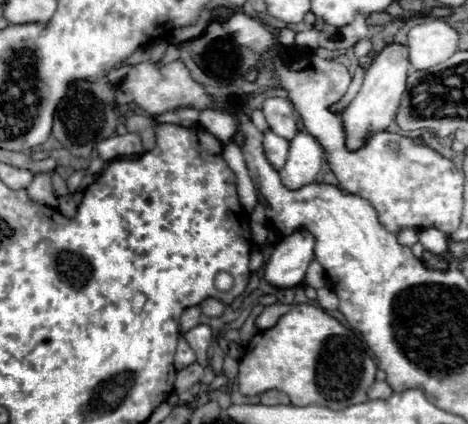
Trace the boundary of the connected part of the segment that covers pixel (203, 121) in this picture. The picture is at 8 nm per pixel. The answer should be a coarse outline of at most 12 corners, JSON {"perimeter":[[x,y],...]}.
{"perimeter":[[207,110],[199,116],[199,126],[221,144],[235,136],[233,116]]}

